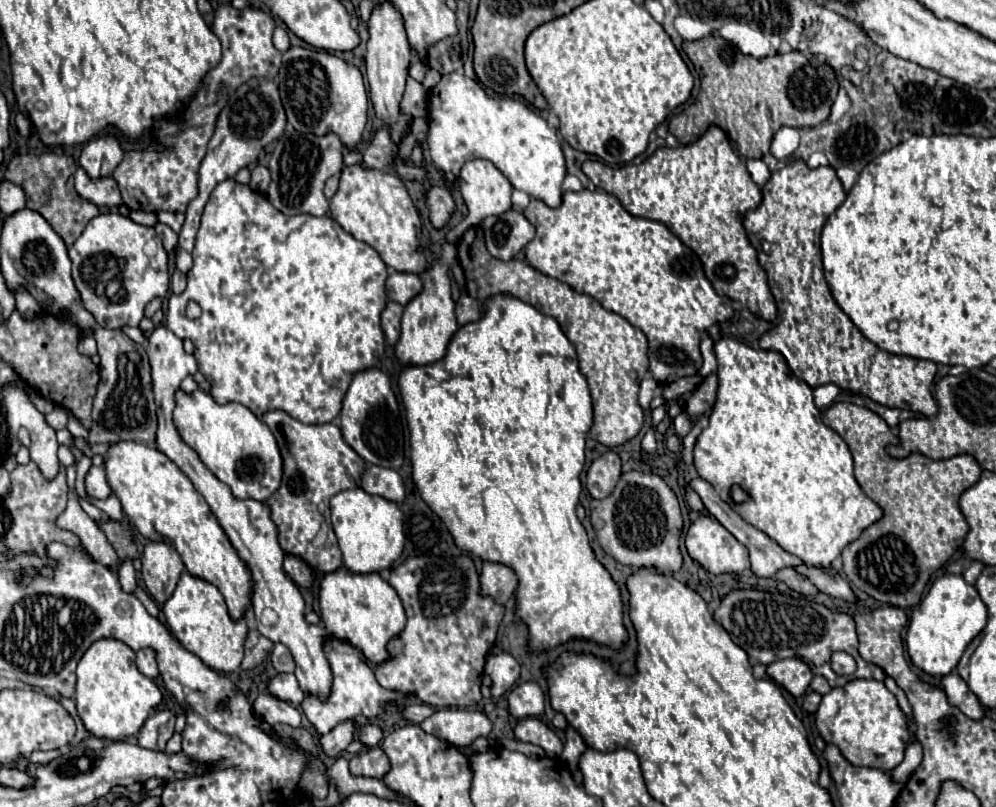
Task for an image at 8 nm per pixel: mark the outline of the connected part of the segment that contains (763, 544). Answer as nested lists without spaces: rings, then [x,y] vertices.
[[[692,479],[690,483],[690,489],[692,491],[696,491],[698,495],[700,495],[700,499],[702,499],[702,503],[706,505],[706,509],[710,511],[710,515],[714,515],[740,543],[744,543],[746,547],[748,547],[748,551],[750,551],[750,563],[752,563],[752,571],[758,575],[758,577],[774,577],[774,573],[778,571],[778,569],[784,569],[784,567],[798,567],[798,565],[804,565],[804,561],[802,559],[798,559],[796,555],[790,555],[790,553],[786,553],[774,539],[770,539],[766,533],[762,533],[762,531],[758,531],[754,525],[750,525],[750,523],[746,523],[728,503],[724,503],[722,499],[720,499],[720,495],[712,489],[712,485],[710,483],[706,483],[704,479]]]

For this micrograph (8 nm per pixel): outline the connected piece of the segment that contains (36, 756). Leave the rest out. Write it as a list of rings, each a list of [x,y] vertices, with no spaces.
[[[34,751],[34,753],[30,753],[30,763],[34,763],[34,765],[46,765],[46,763],[50,763],[52,759],[56,759],[60,755],[60,751]]]

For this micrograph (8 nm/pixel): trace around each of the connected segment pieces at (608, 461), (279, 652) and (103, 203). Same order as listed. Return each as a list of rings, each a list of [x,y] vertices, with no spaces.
[[[614,451],[602,453],[586,473],[586,487],[594,499],[604,499],[620,479],[620,457]]]
[[[280,643],[274,645],[274,649],[270,653],[270,663],[280,673],[292,673],[294,671],[294,661],[292,661],[292,655],[288,653],[286,645],[280,645]]]
[[[78,167],[74,174],[74,187],[84,199],[92,201],[98,207],[118,207],[122,203],[120,191],[116,189],[116,181],[112,177],[90,179],[88,173]]]

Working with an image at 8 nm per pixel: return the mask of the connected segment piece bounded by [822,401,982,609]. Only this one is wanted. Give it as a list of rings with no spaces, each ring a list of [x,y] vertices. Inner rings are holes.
[[[838,401],[830,405],[822,421],[830,425],[850,447],[854,457],[854,475],[862,491],[884,509],[884,517],[862,531],[862,535],[844,547],[844,573],[852,585],[876,601],[912,607],[920,603],[930,573],[946,563],[960,549],[968,523],[958,509],[958,497],[980,479],[980,465],[972,455],[956,455],[934,461],[922,453],[910,453],[908,459],[888,459],[884,449],[890,441],[890,429],[884,419],[866,407]],[[892,511],[898,511],[894,519]]]

